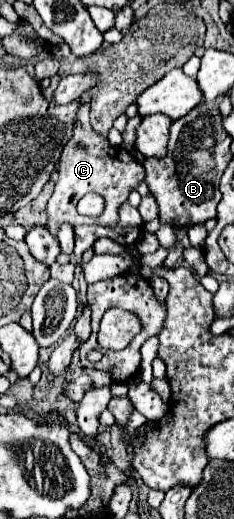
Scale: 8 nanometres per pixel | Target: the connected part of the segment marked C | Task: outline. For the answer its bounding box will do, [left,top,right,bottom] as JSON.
[46,102,146,236]

